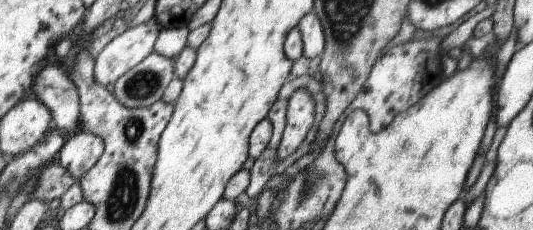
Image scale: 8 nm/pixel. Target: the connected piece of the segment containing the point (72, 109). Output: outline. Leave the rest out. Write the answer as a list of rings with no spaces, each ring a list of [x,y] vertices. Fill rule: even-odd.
[[[55,65],[40,69],[31,81],[31,91],[50,111],[53,127],[61,131],[77,131],[79,121],[78,93],[71,79]]]

